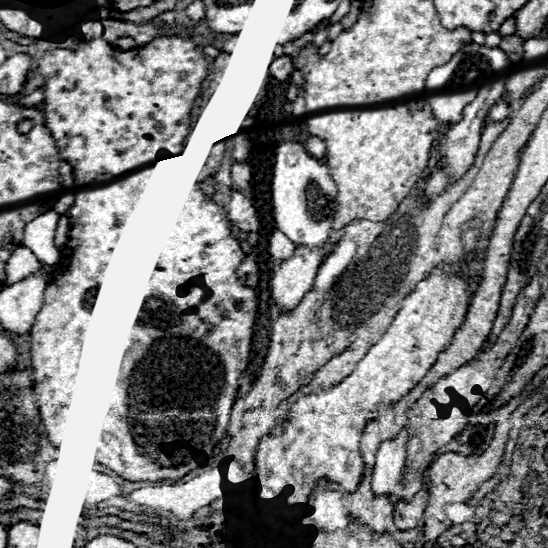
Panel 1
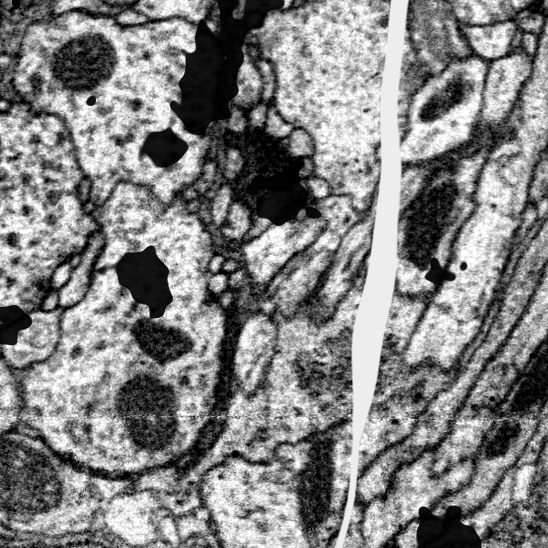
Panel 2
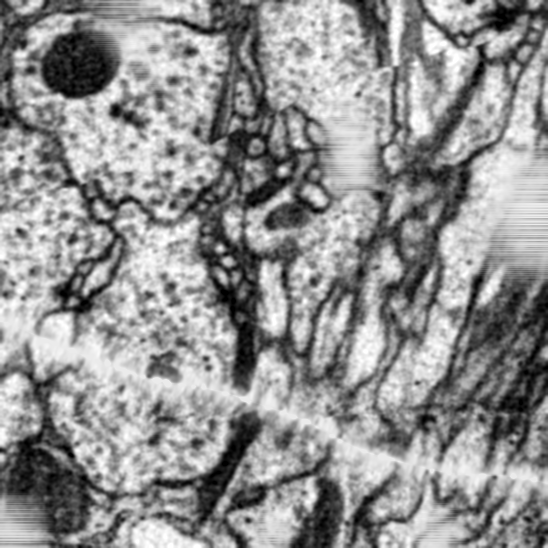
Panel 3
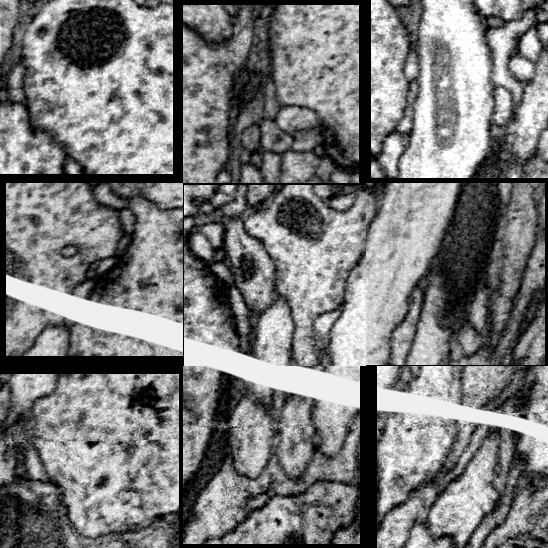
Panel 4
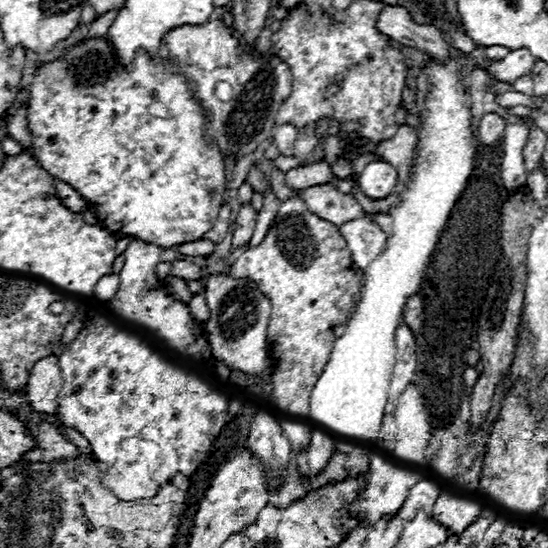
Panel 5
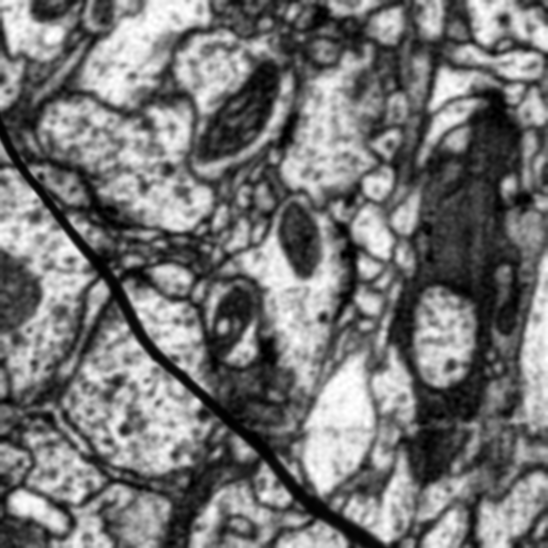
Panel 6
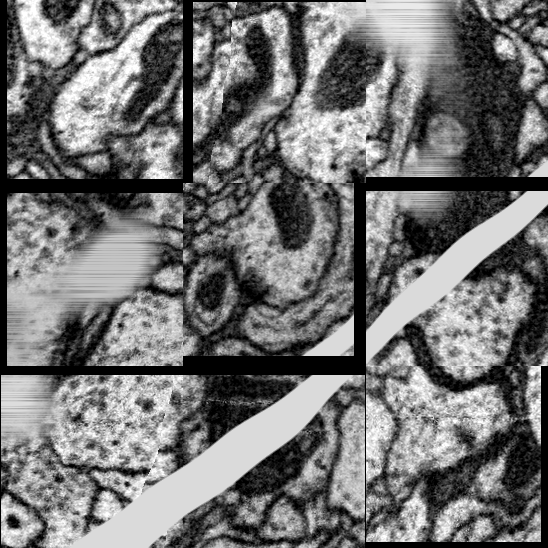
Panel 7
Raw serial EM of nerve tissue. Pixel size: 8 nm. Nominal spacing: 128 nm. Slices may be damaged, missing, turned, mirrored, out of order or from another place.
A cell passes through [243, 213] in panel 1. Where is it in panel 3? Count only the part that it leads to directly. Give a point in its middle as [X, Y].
[329, 250]

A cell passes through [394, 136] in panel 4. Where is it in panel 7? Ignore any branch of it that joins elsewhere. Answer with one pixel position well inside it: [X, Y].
[373, 151]

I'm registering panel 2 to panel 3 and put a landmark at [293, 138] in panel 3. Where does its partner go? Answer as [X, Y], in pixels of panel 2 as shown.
[285, 142]

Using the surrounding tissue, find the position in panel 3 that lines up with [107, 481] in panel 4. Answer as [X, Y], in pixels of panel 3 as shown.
[132, 457]

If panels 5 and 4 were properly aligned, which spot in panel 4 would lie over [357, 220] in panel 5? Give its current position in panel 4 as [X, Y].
[365, 205]

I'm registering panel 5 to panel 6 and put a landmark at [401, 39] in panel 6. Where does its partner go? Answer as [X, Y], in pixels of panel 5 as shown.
[403, 41]

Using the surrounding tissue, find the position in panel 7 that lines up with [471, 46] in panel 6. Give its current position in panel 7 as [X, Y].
[470, 19]

